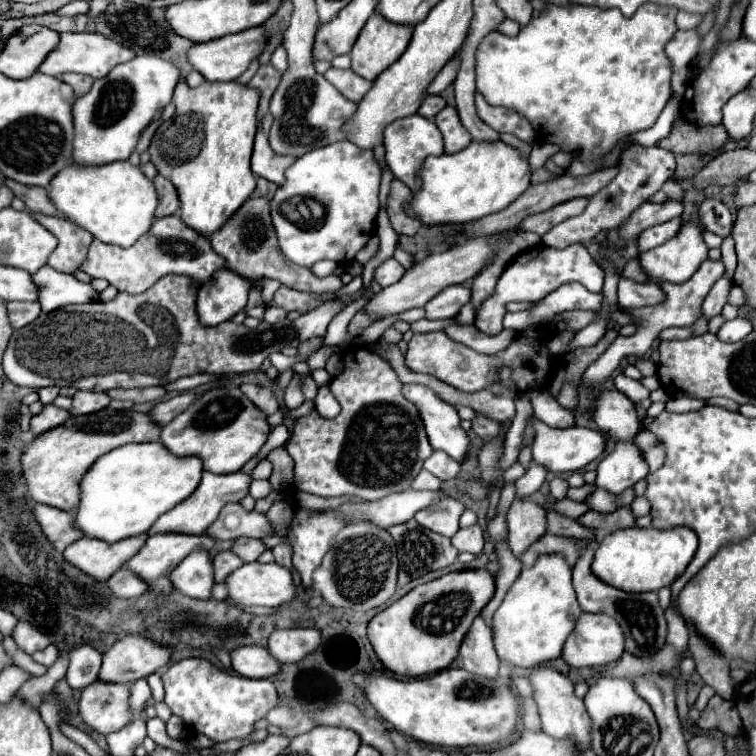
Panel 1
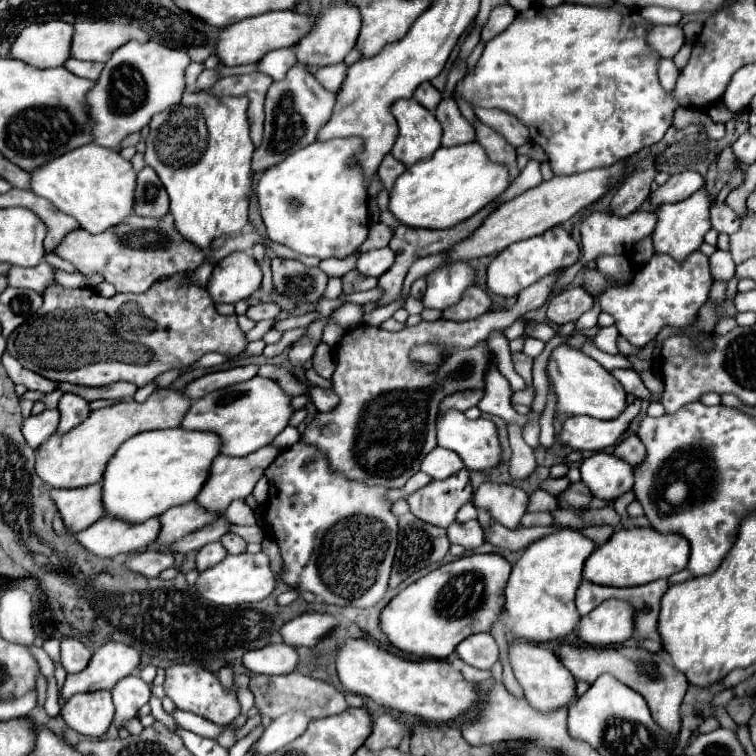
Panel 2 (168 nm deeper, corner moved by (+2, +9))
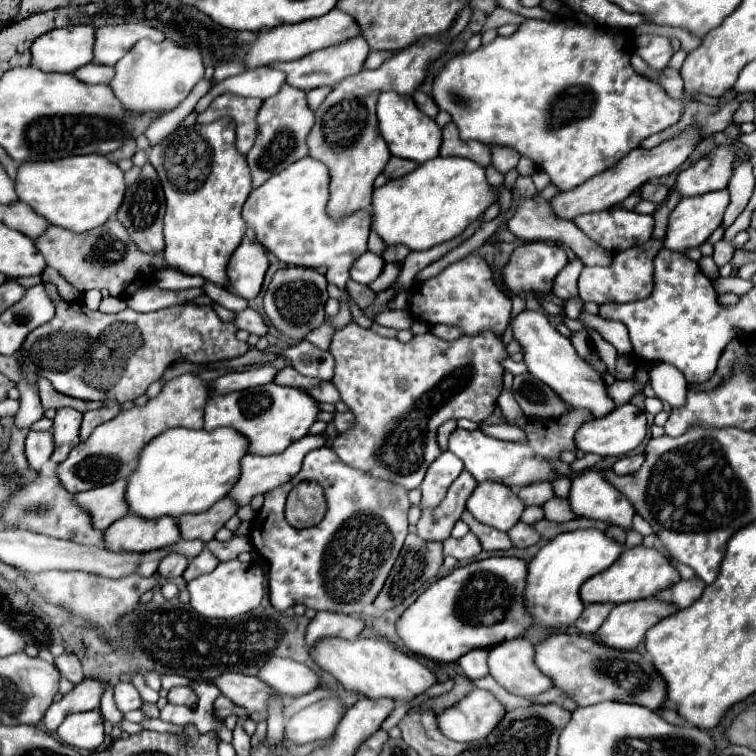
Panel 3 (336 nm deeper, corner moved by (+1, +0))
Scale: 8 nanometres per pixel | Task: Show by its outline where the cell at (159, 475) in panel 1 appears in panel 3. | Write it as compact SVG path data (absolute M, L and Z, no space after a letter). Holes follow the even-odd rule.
M231 427L213 431L165 431L141 449L137 471L127 479L127 507L143 519L159 519L163 515L179 517L183 513L205 511L231 491L233 483L239 479L239 459L245 453L245 437Z

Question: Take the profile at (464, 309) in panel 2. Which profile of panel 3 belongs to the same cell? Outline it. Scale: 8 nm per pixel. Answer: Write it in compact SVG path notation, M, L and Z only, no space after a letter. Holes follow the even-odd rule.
M435 325L431 331L443 339L455 339L455 337L463 335L463 331L459 327L449 327L449 325Z

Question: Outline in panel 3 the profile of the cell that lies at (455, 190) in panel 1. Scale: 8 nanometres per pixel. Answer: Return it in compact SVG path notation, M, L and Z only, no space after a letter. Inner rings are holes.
M437 157L373 191L373 229L385 243L403 243L411 251L425 251L461 235L493 203L495 191L481 165L465 157Z

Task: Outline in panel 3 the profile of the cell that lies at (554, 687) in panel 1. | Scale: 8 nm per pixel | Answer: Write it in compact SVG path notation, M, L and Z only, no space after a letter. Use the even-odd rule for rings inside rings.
M525 639L503 641L489 649L489 673L513 695L541 695L553 687L553 681L537 671L533 651L535 647Z

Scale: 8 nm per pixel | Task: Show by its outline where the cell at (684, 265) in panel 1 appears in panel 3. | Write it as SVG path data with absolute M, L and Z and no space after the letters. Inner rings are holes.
M727 189L681 199L679 205L669 215L669 223L667 223L667 233L665 233L665 239L663 239L663 247L669 249L669 251L683 253L687 249L693 249L693 247L703 245L709 239L709 235L721 225L723 211L725 211L727 203L729 203Z

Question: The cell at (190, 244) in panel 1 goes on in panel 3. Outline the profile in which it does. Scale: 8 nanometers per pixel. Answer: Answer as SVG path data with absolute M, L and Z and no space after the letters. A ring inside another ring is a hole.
M109 219L105 225L87 233L73 233L51 225L35 241L35 245L45 257L47 265L57 269L81 293L89 289L107 289L111 297L129 299L137 289L149 283L151 275L169 267L163 259L163 251L157 255L139 251L139 247L135 247L133 239L129 239L129 233L125 227L121 227L121 223L117 223L117 219Z

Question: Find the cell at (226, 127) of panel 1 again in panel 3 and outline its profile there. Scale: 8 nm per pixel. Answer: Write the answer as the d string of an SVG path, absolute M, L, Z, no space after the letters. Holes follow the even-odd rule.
M217 119L209 125L195 123L189 129L177 127L169 137L165 137L159 145L149 151L149 163L155 167L165 199L165 261L169 267L179 269L187 275L201 275L207 281L227 285L225 267L231 253L243 241L247 223L241 215L243 203L251 191L251 175L249 165L245 163L245 155L241 155L235 147L235 125L231 119Z

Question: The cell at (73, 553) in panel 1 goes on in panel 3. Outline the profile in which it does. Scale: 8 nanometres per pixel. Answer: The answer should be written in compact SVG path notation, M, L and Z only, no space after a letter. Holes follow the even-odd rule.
M125 515L103 531L105 549L121 551L153 551L169 547L181 539L173 517L165 519L141 519L137 515Z

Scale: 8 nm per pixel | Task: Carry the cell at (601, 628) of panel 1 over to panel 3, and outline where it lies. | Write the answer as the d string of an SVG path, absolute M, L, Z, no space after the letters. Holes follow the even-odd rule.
M653 597L627 601L613 607L595 637L615 649L635 649L645 639L645 633L671 613L675 613L675 607Z

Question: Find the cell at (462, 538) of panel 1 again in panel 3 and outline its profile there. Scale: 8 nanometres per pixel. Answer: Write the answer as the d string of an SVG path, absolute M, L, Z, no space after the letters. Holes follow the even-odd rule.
M467 533L467 535L461 537L461 539L449 537L443 545L445 545L443 553L445 553L445 555L451 555L451 557L455 557L455 559L459 559L459 561L477 557L477 555L483 551L479 539L477 539L473 533Z

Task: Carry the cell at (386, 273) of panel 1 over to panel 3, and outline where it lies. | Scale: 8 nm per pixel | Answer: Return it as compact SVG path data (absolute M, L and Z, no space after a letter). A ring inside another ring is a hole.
M367 251L353 263L353 281L369 285L373 283L373 279L377 279L377 275L381 275L383 267L385 267L385 261L379 255Z

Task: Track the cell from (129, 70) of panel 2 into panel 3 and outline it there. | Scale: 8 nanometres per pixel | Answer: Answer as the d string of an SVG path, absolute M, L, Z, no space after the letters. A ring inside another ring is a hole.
M141 39L115 65L115 77L109 85L127 111L165 115L191 93L195 83L203 79L203 71L203 59L197 49L181 49L171 41L151 43L149 39Z

